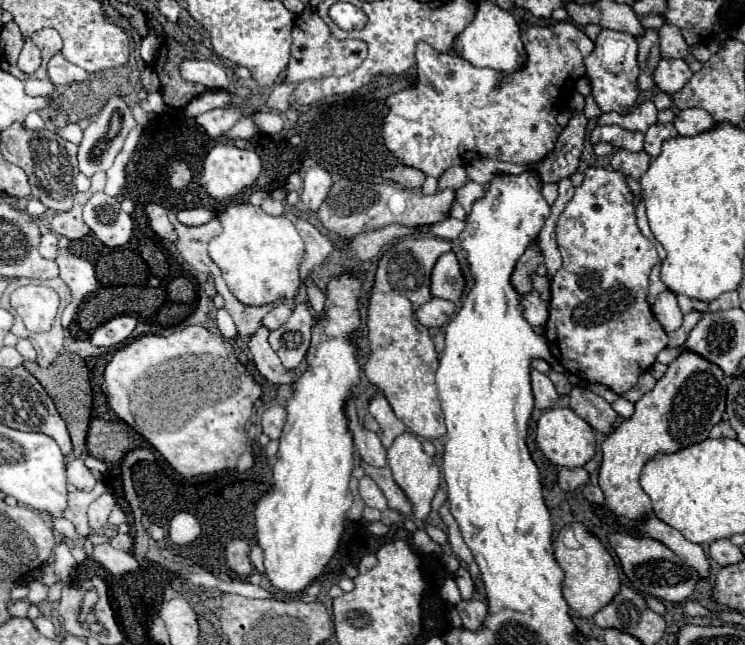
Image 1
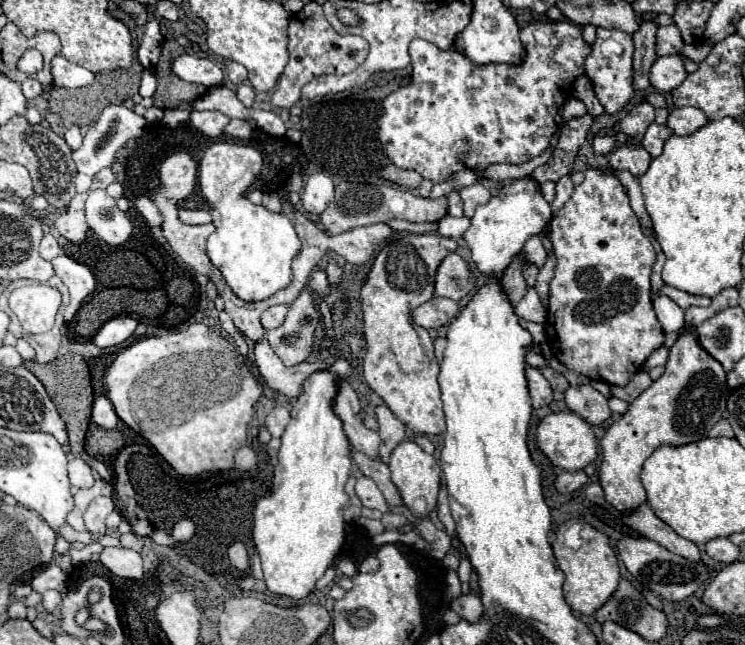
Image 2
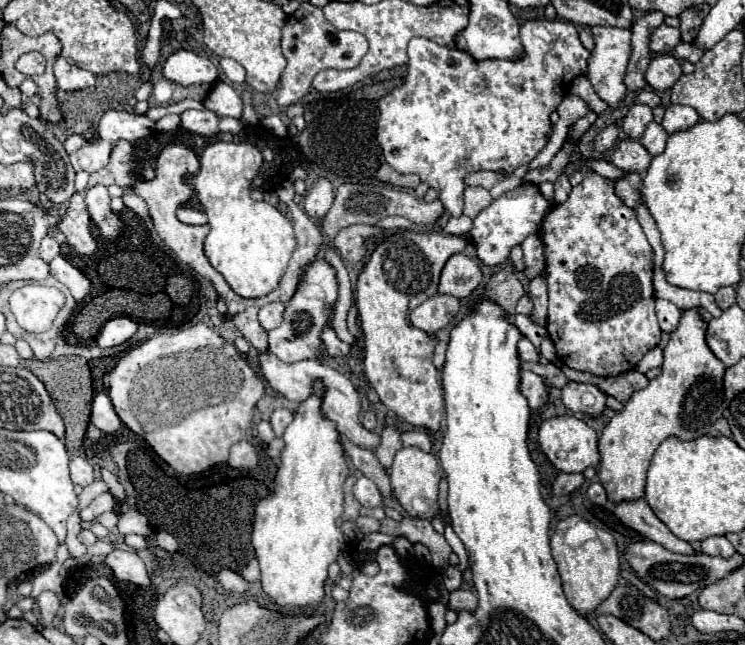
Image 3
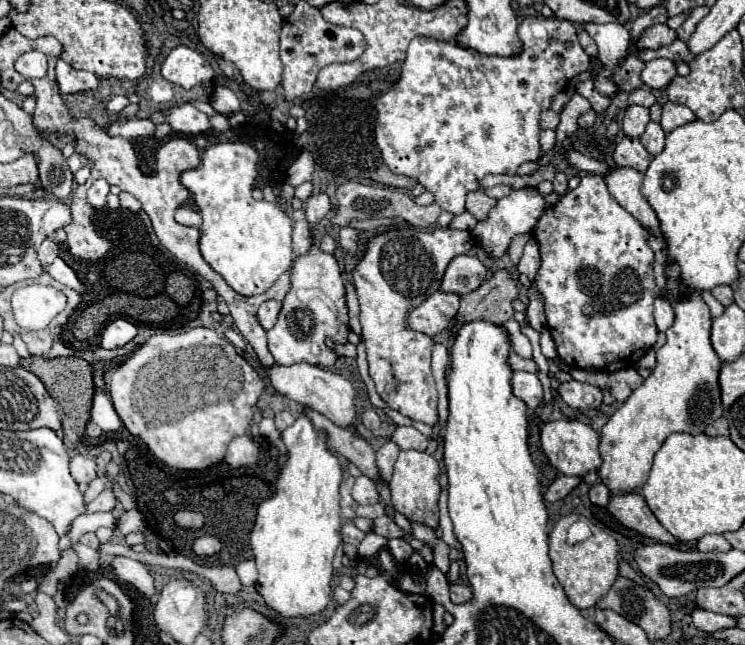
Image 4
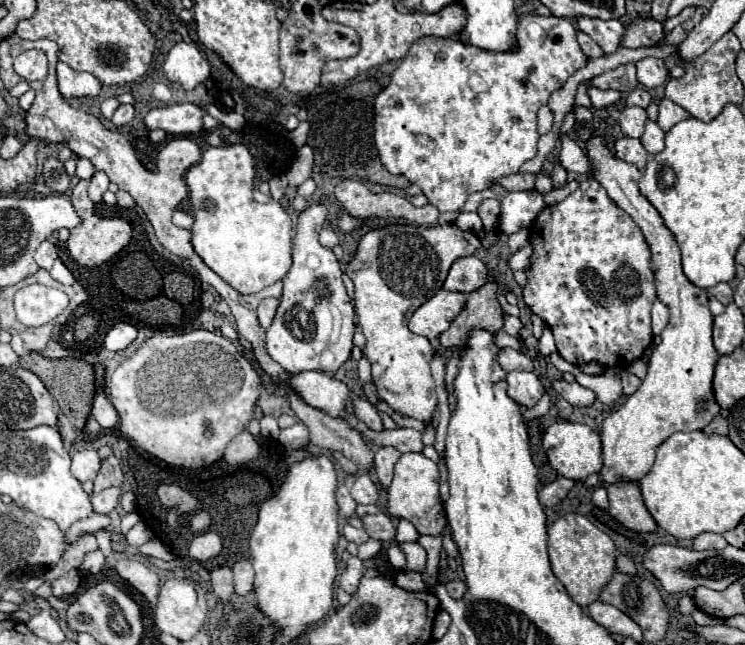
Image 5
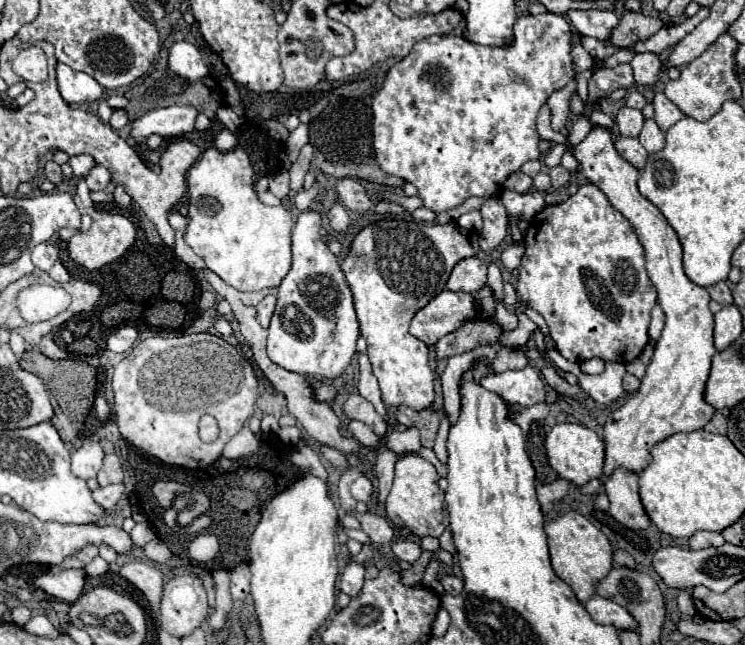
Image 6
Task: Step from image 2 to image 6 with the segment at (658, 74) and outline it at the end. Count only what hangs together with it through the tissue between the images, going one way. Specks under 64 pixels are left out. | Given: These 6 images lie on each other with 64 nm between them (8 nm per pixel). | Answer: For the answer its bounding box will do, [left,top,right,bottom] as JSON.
[630,52,662,84]

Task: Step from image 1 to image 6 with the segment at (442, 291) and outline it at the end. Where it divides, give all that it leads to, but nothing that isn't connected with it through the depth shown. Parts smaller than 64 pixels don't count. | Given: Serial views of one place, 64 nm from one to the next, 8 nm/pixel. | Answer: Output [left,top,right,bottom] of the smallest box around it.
[448,256,486,292]

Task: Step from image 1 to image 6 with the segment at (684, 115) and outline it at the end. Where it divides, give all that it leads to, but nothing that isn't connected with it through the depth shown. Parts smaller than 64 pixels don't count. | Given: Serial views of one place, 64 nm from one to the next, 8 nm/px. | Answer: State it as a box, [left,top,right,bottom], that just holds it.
[654,94,684,132]

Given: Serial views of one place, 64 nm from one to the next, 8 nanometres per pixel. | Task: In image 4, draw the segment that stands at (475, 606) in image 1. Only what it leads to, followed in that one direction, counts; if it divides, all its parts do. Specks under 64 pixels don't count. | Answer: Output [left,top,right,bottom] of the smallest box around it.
[450,582,472,604]

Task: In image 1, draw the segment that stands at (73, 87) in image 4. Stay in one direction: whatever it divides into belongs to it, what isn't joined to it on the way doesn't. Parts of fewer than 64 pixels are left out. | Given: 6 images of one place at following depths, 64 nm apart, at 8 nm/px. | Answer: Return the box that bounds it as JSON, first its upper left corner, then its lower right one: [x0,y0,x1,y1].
[48,54,88,86]

